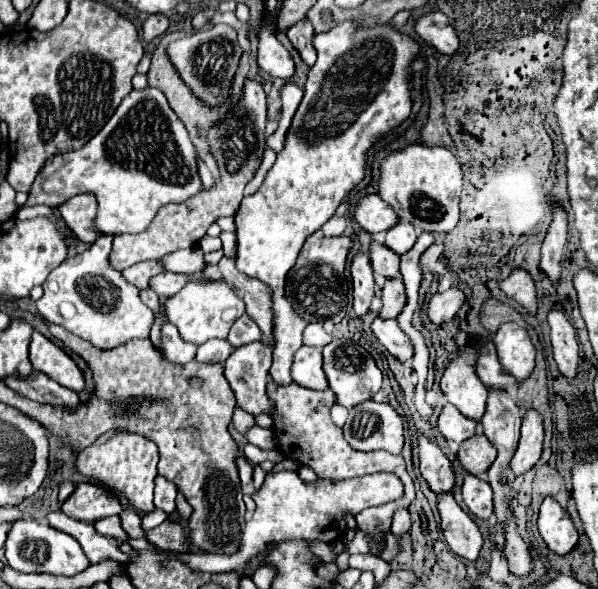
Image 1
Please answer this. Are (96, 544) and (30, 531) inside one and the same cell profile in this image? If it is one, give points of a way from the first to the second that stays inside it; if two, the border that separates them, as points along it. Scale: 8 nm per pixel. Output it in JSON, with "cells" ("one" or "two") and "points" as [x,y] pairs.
{"cells":"two","points":[[45,521],[53,529],[63,531],[63,533],[74,537],[92,564]]}

